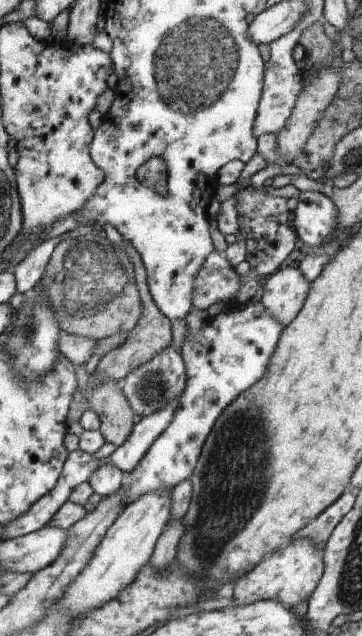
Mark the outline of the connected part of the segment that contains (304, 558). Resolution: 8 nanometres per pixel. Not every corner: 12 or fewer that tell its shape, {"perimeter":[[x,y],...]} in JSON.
{"perimeter":[[300,537],[236,581],[234,598],[288,609],[310,601],[325,572]]}

